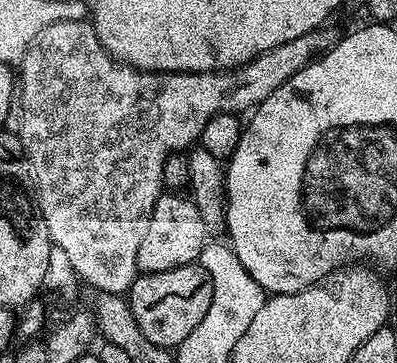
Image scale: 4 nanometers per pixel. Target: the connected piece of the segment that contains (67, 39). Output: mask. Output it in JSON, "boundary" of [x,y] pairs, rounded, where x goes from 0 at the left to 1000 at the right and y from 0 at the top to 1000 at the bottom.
{"boundary":[[[191,55],[134,61],[121,66],[121,77],[98,88],[91,110],[81,110],[81,121],[71,121],[71,143],[60,143],[50,174],[50,190],[55,190],[55,204],[50,193],[55,339],[40,350],[40,366],[60,397],[60,419],[76,446],[76,468],[86,479],[96,587],[116,612],[128,669],[154,669],[161,683],[164,700],[179,716],[189,758],[199,769],[209,766],[212,774],[227,777],[229,802],[315,813],[350,752],[343,694],[353,694],[353,669],[363,664],[363,639],[373,631],[373,606],[383,595],[393,551],[413,529],[408,477],[413,474],[416,444],[423,441],[428,424],[476,416],[506,383],[514,342],[524,342],[524,331],[534,331],[534,320],[599,314],[620,300],[627,306],[632,298],[652,292],[665,275],[675,275],[675,264],[685,264],[685,253],[695,253],[695,242],[705,242],[705,231],[715,231],[736,209],[746,209],[746,198],[756,198],[778,171],[788,171],[793,160],[819,149],[844,113],[844,96],[831,96],[821,77],[804,77],[766,99],[746,99],[746,110],[725,110],[725,121],[685,132],[589,193],[423,204],[385,193],[348,193],[338,182],[315,182],[310,171],[295,171],[252,121],[234,69],[217,55],[204,61]]]}

